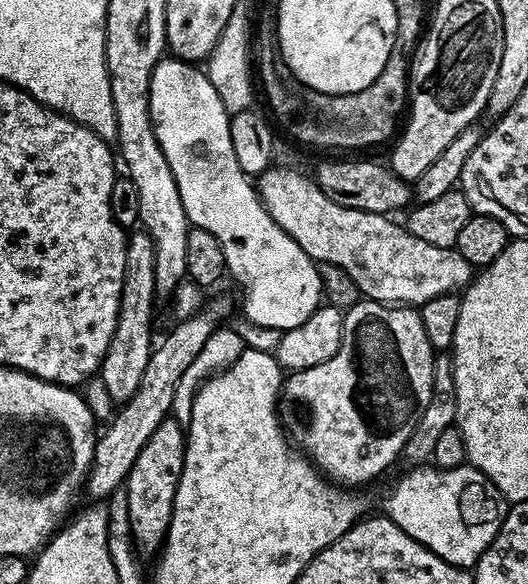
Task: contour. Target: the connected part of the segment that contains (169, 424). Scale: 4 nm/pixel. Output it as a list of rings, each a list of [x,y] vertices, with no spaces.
[[[170,418],[163,421],[155,434],[147,438],[147,446],[139,450],[139,458],[135,458],[135,466],[131,466],[129,476],[125,479],[127,505],[130,510],[130,534],[138,557],[156,557],[169,534],[175,494],[185,465],[186,439],[186,429],[178,420]]]

